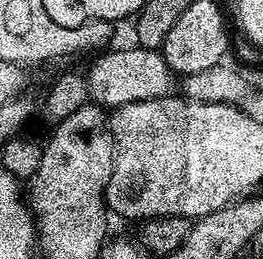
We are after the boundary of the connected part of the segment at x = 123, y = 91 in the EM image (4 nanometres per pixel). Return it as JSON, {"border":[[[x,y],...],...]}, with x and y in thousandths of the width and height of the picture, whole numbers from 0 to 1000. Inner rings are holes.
{"border":[[[449,189],[437,205],[392,201],[365,236],[342,251],[342,270],[319,282],[327,351],[354,402],[384,405],[430,429],[460,405],[532,398],[563,382],[608,382],[650,371],[646,324],[669,309],[631,232],[616,224],[597,189]],[[403,205],[403,208],[399,208]]]}

